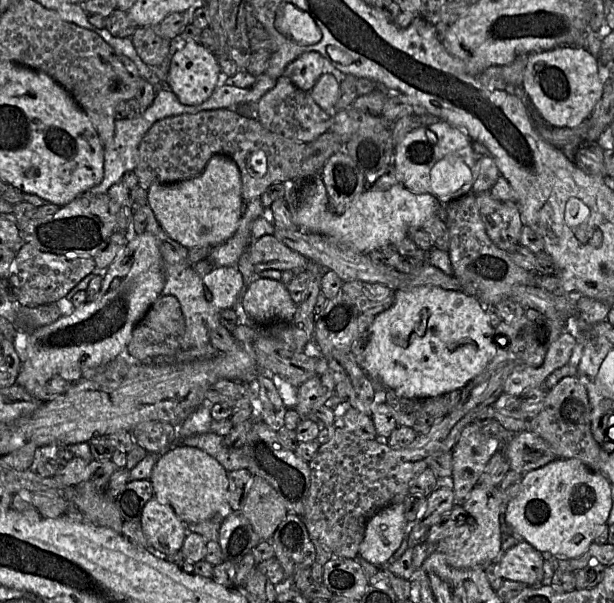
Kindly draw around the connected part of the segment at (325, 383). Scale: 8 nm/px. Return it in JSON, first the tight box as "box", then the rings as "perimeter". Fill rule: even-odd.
{"box":[293,372,335,417],"perimeter":[[[334,372],[314,376],[297,388],[297,403],[293,407],[300,416],[306,417],[313,410],[325,405],[335,389]]]}

